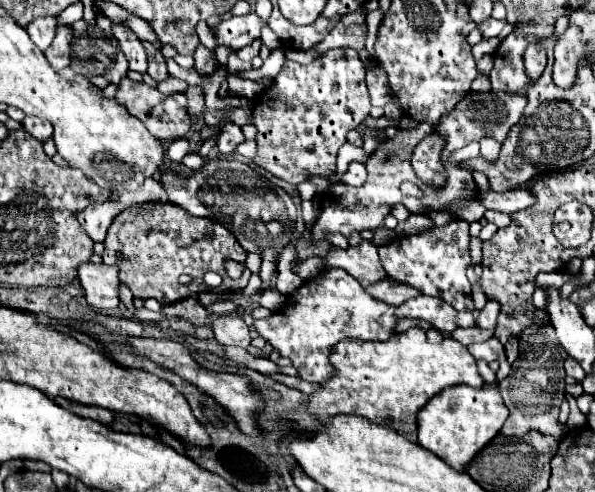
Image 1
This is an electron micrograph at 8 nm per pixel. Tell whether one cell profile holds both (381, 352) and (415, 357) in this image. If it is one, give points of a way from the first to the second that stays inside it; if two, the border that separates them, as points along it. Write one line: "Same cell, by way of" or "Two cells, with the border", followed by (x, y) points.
Same cell, by way of (398, 348)

